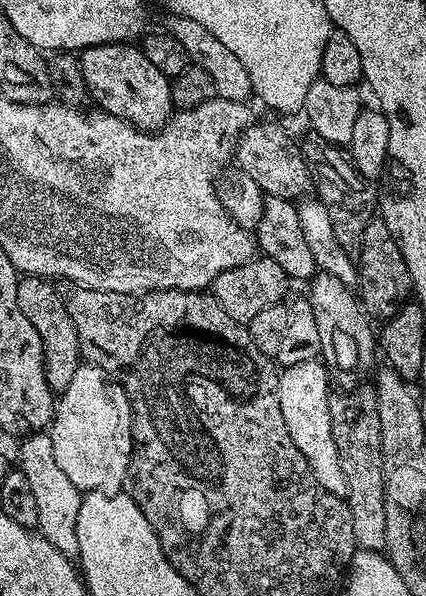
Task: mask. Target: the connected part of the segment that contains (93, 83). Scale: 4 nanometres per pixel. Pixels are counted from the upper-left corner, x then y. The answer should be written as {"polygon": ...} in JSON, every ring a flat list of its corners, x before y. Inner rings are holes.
{"polygon":[[136,44,90,45,88,49,80,50,79,60,88,96,94,97,104,112,132,121,146,131,160,126,170,116,170,78,155,71]]}

